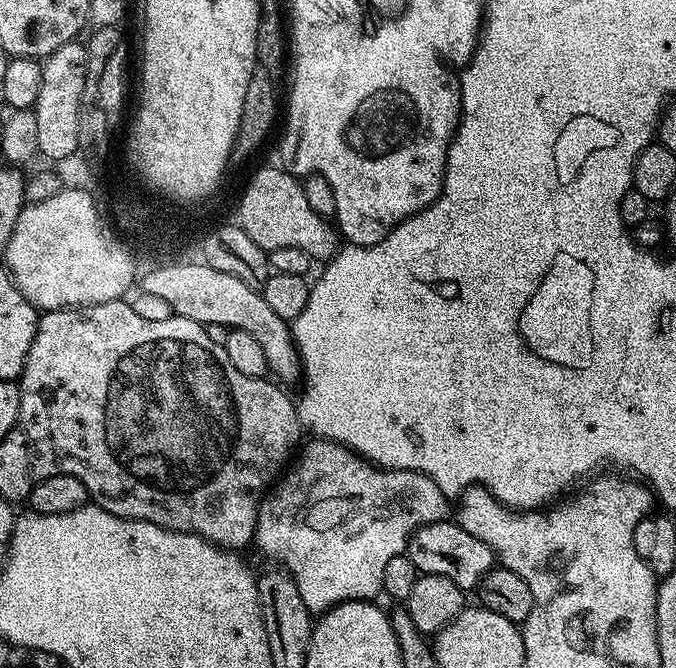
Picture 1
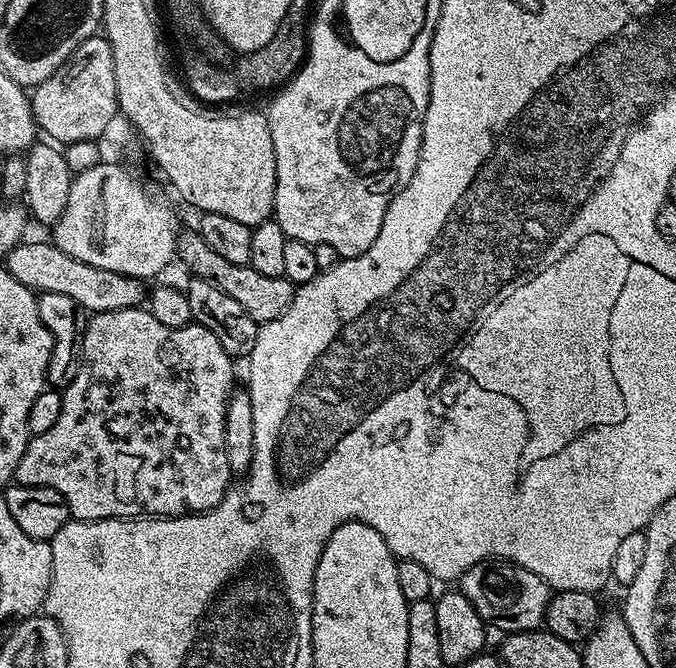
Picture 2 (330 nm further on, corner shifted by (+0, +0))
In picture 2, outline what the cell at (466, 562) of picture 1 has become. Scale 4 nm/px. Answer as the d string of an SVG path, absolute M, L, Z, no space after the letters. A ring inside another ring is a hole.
M484 560L470 566L470 570L460 576L458 590L470 598L470 606L478 610L485 625L492 630L497 628L500 634L537 631L544 623L550 599L547 582L509 560Z

